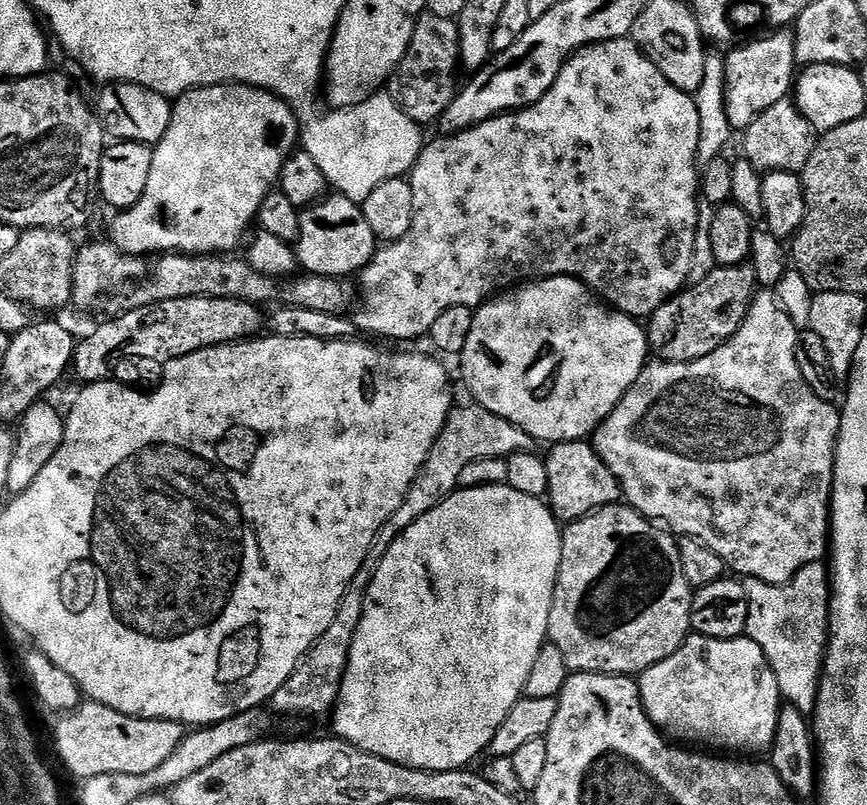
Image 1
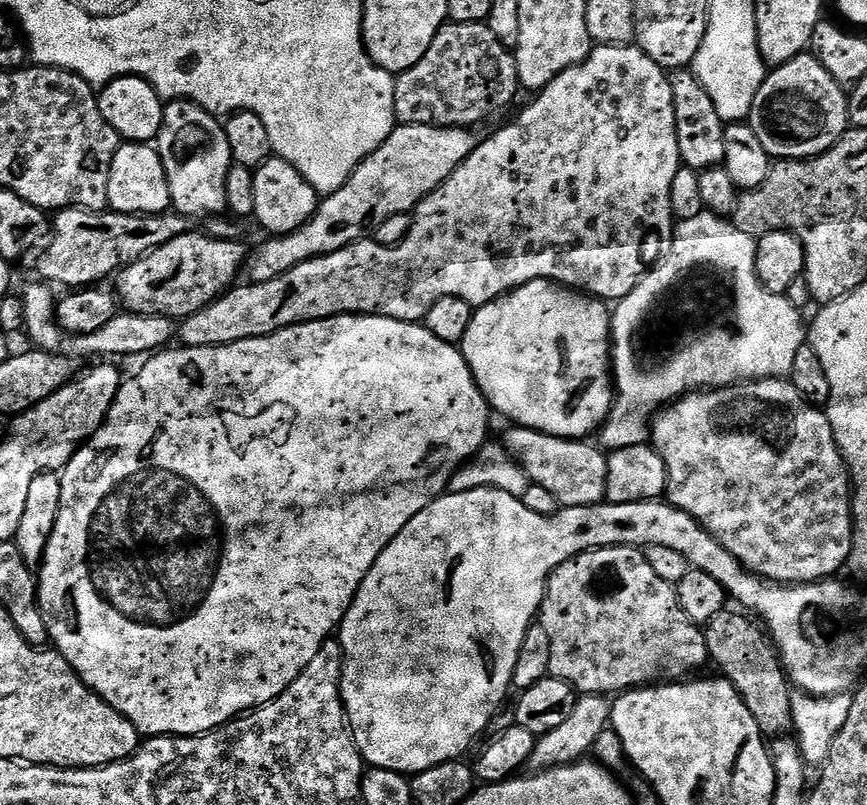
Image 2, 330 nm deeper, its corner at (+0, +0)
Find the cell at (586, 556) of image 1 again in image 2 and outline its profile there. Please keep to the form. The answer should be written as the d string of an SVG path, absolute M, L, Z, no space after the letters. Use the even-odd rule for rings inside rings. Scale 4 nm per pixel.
M594 548L591 552L583 552L581 556L576 556L573 560L568 560L562 566L555 568L552 575L548 577L548 587L544 589L544 600L540 603L538 622L546 630L546 635L550 637L549 676L566 682L575 688L577 693L586 696L619 694L633 688L652 686L657 682L680 682L691 677L695 673L692 672L695 668L702 667L704 663L707 665L710 660L701 625L690 622L690 618L682 614L682 606L678 606L674 585L670 582L662 582L662 578L654 574L650 562L646 562L643 551L638 548Z

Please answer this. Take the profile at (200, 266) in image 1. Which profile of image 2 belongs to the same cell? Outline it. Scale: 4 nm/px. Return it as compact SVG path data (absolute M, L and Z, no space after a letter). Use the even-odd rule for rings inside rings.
M200 230L186 231L124 265L115 277L114 291L129 312L173 318L193 316L237 283L236 275L241 275L249 254L249 249L242 245L240 240L214 238Z

